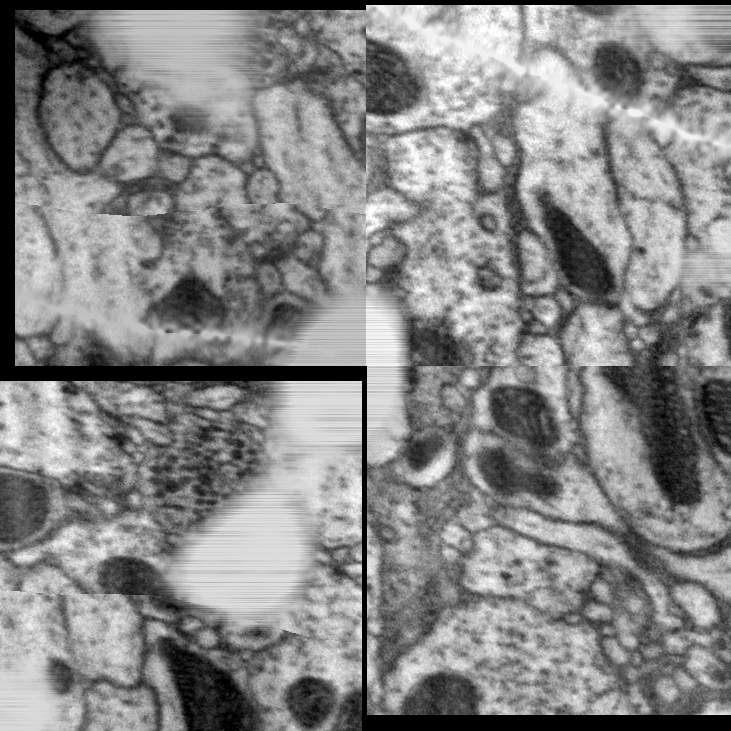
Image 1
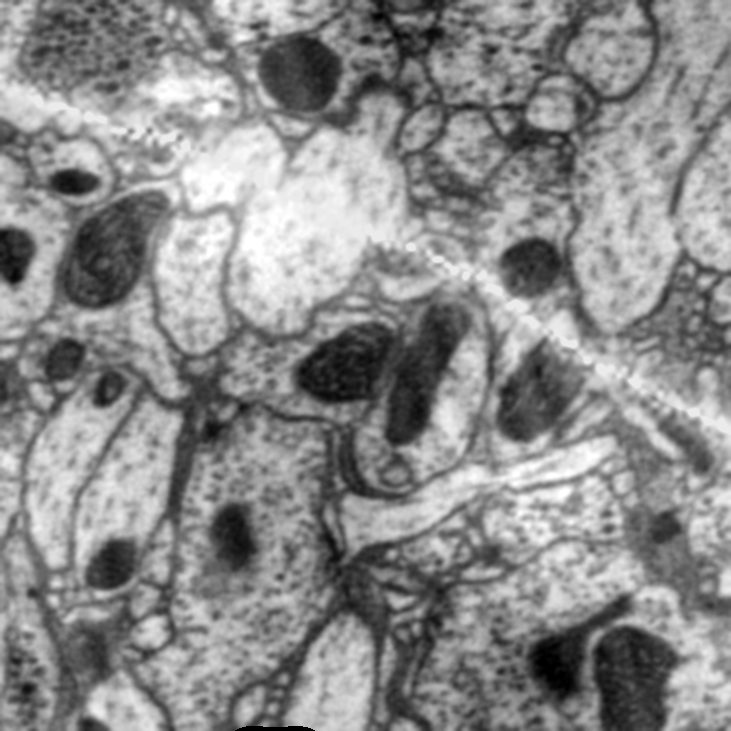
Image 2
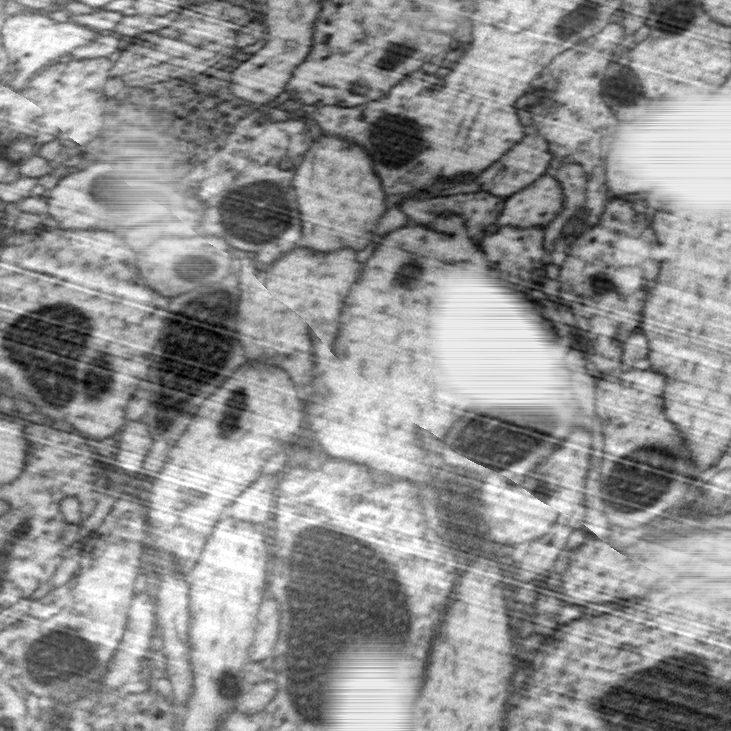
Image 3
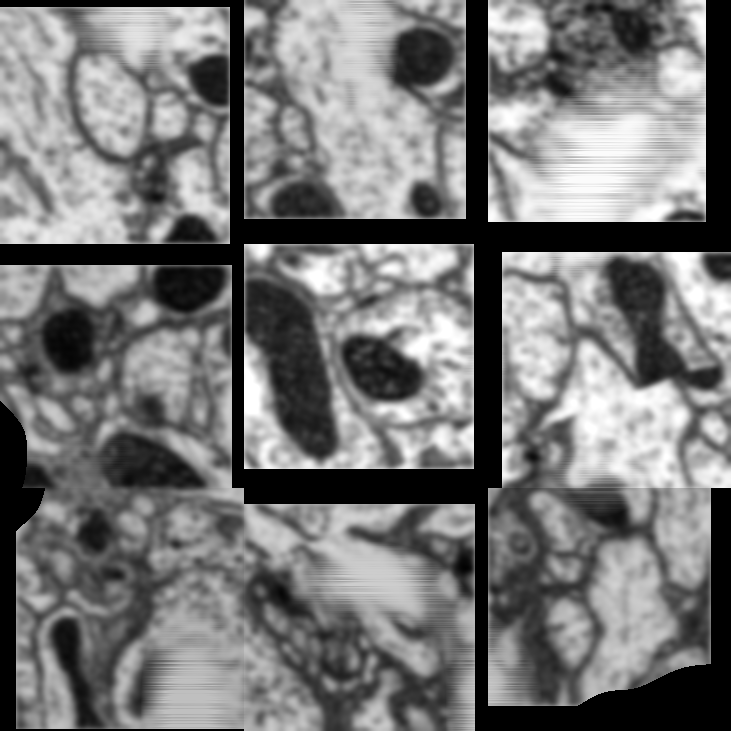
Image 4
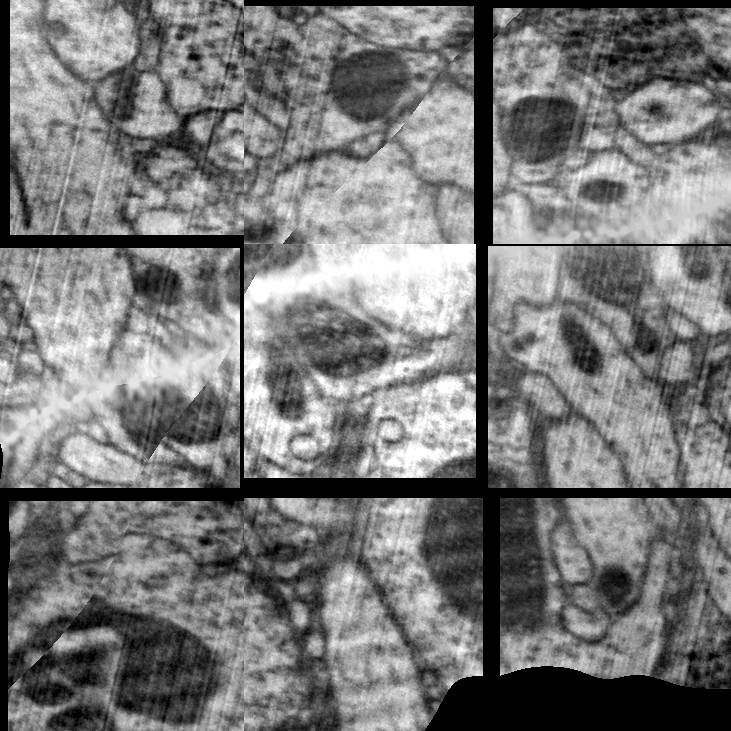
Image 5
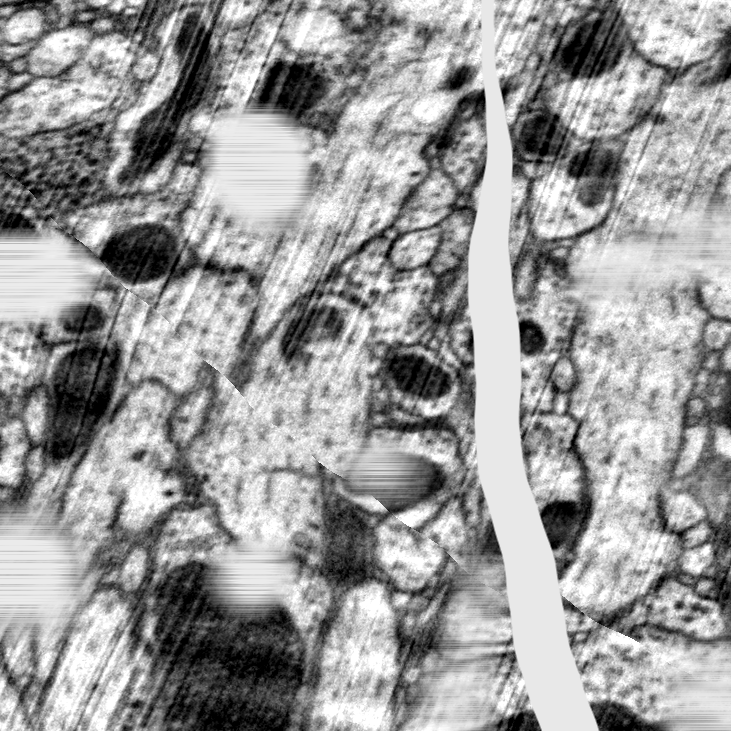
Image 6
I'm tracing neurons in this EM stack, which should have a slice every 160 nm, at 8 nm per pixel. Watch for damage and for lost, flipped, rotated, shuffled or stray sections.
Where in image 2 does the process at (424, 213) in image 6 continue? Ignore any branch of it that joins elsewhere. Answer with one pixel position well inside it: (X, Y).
(420, 128)

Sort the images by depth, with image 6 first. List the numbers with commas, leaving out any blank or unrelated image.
6, 3, 5, 2, 1, 4

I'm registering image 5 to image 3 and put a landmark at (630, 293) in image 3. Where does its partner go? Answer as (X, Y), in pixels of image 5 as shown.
(145, 257)

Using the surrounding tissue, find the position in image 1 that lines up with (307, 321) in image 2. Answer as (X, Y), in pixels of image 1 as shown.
(401, 31)

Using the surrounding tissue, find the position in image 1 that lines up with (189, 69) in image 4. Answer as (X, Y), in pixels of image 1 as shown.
(163, 101)

